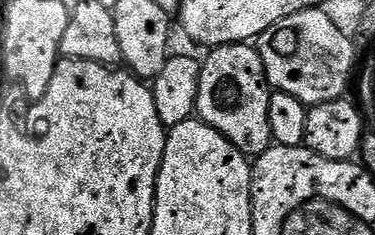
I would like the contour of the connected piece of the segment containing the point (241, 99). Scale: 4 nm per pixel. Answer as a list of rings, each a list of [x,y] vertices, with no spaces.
[[[249,43],[225,44],[211,48],[201,61],[197,115],[212,126],[228,142],[232,142],[247,158],[257,158],[271,147],[268,126],[268,102],[272,91],[257,47]]]

